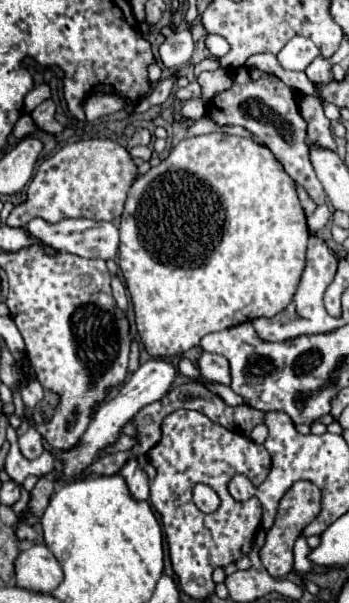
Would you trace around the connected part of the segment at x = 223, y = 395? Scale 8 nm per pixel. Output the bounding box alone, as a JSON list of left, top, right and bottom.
[204,383,248,407]

